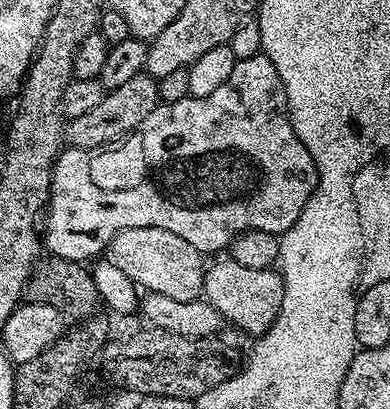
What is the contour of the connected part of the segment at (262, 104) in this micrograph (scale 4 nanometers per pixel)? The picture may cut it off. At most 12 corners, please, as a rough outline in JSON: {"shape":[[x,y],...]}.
{"shape":[[261,51],[52,168],[42,245],[130,227],[220,255],[294,227],[316,164]]}

